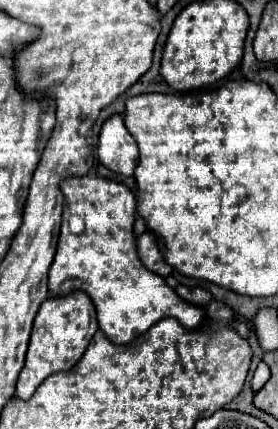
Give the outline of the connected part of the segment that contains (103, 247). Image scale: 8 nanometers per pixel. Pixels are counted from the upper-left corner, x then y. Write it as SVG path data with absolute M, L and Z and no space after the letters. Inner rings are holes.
M84 176L84 180L64 180L60 188L64 194L64 212L58 250L48 272L52 294L64 294L72 288L88 292L98 310L102 332L118 346L130 344L162 318L176 318L186 330L200 330L210 322L206 310L184 302L162 276L144 268L134 236L138 204L124 184Z

